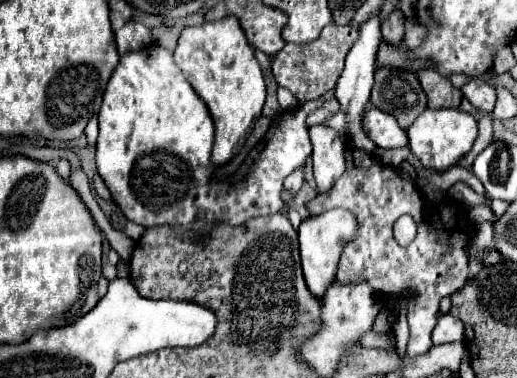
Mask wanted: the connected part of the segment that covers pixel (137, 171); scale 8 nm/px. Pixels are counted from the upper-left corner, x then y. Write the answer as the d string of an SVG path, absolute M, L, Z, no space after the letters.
M149 45L141 51L121 55L117 69L113 71L101 111L99 111L99 137L97 137L97 171L111 191L113 201L119 205L123 215L143 227L183 227L181 237L197 241L207 237L219 223L241 225L259 215L273 215L285 207L281 197L285 177L301 167L311 155L311 139L305 125L307 115L326 100L334 97L334 90L328 91L315 101L301 103L291 111L277 115L261 145L253 147L235 175L223 181L213 181L215 165L211 163L213 149L213 119L205 103L195 95L189 81L183 77L181 69L173 61L173 53Z

